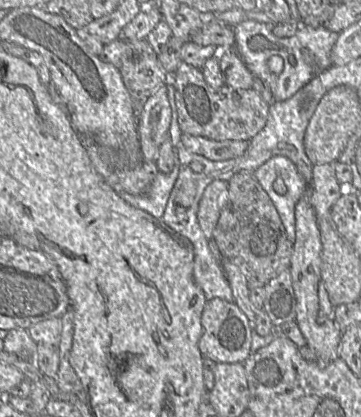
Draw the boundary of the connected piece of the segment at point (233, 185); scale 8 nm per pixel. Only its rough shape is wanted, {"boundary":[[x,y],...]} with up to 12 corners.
{"boundary":[[254,173],[227,182],[209,240],[249,289],[289,269],[293,243]]}

